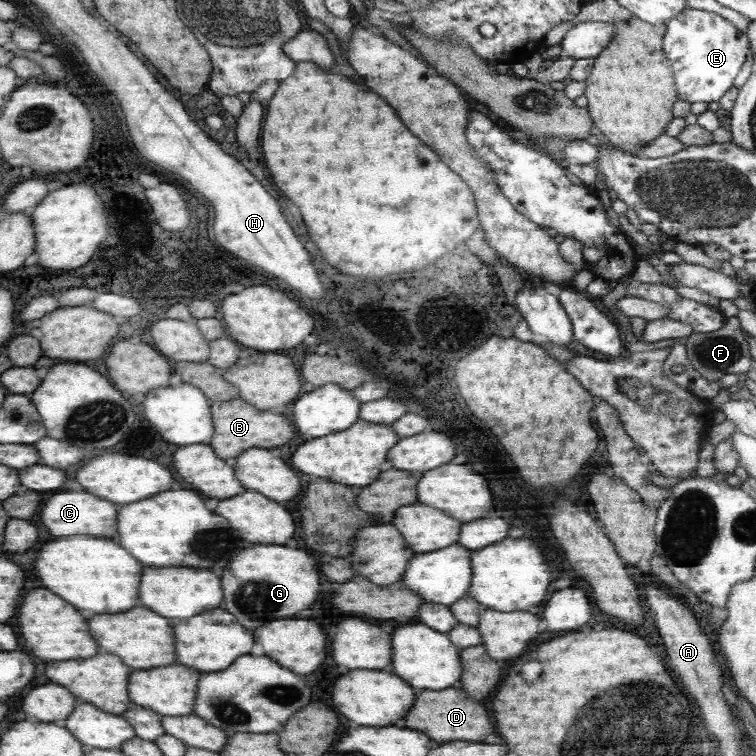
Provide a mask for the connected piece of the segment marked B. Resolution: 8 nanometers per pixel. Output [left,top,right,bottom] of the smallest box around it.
[210,398,294,458]

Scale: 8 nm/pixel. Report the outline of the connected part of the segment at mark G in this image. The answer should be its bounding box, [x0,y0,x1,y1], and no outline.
[222,544,320,628]

